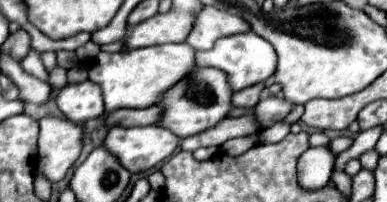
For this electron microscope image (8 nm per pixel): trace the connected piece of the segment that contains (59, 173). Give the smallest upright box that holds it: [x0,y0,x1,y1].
[38,115,82,183]

